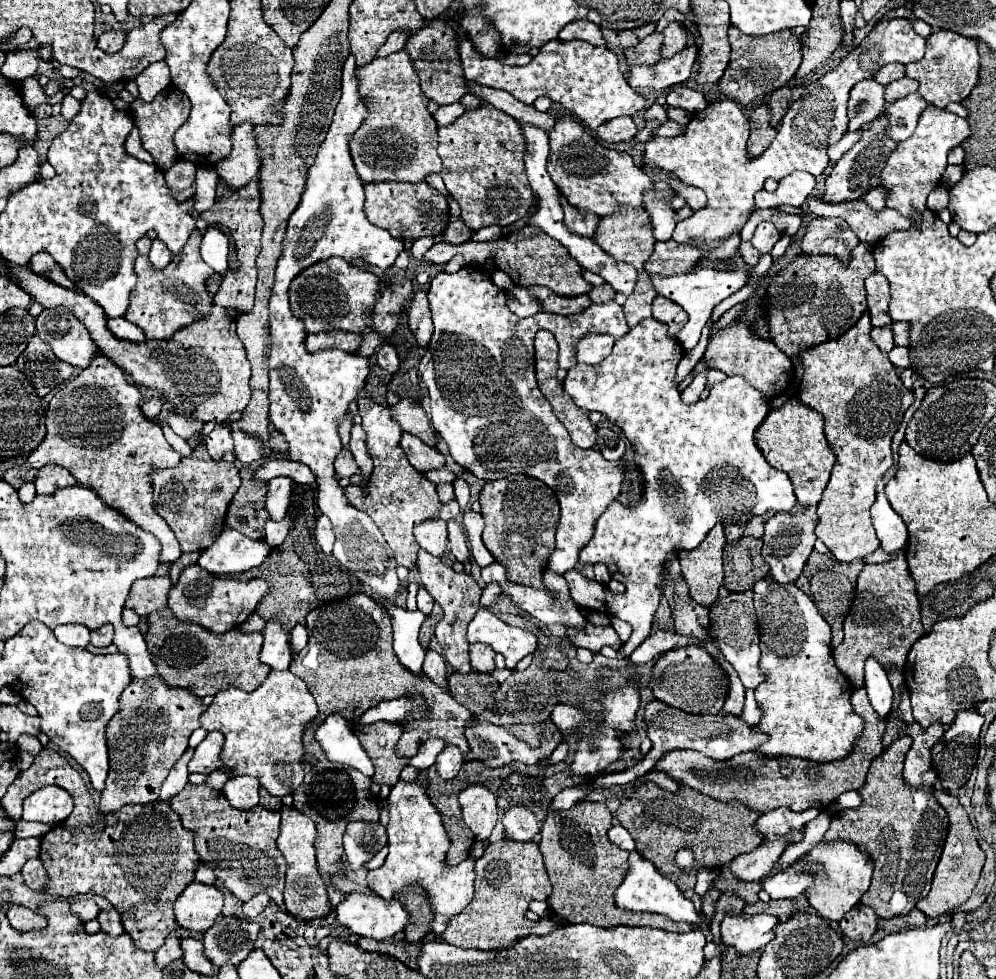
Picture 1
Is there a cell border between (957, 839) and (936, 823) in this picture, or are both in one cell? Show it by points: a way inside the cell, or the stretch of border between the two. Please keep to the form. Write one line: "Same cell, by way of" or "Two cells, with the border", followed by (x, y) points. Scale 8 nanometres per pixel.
Two cells, with the border (931, 887), (932, 878), (940, 861), (943, 843), (946, 841), (949, 828), (948, 813), (940, 806), (936, 798), (936, 791)

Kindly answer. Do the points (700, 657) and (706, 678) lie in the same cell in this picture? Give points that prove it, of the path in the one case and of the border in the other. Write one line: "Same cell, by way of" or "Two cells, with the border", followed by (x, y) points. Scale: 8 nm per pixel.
Same cell, by way of (709, 665)

